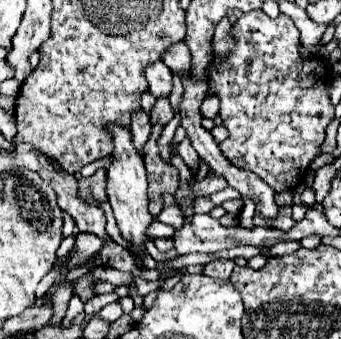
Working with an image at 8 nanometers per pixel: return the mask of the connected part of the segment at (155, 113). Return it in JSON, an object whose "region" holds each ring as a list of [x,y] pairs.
{"region":[[[157,98],[155,100],[155,104],[153,104],[153,110],[151,110],[151,120],[153,120],[153,124],[167,124],[167,122],[171,122],[171,118],[173,118],[175,114],[173,114],[173,108],[171,108],[171,102],[169,102],[169,98]]]}

